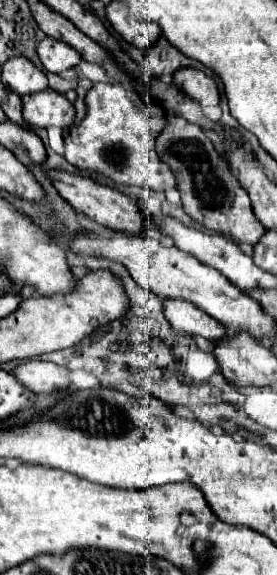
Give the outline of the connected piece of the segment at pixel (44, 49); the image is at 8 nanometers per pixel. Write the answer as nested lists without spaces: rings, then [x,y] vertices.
[[[44,37],[36,45],[36,53],[38,53],[42,65],[46,67],[46,71],[52,71],[52,73],[60,73],[82,61],[82,57],[76,49],[72,49],[70,45],[62,43],[62,41],[56,41],[52,37]]]

